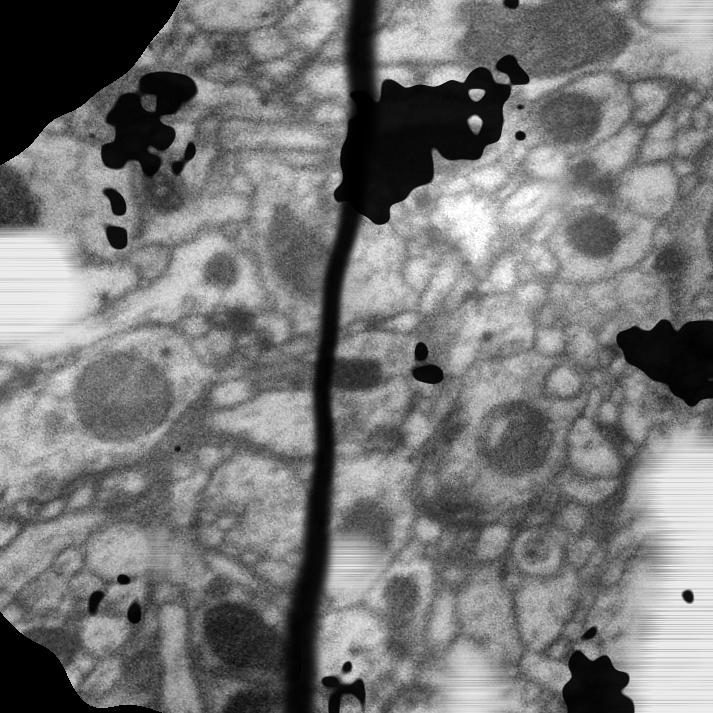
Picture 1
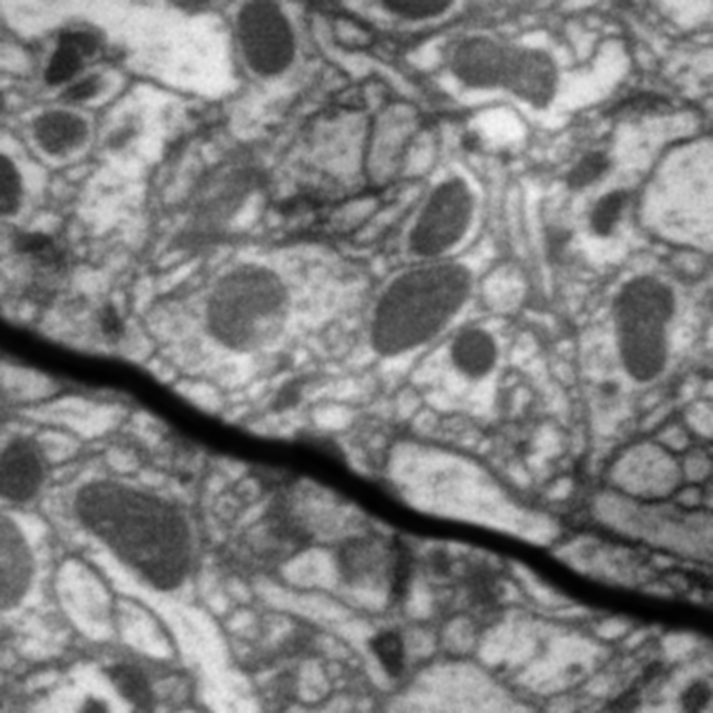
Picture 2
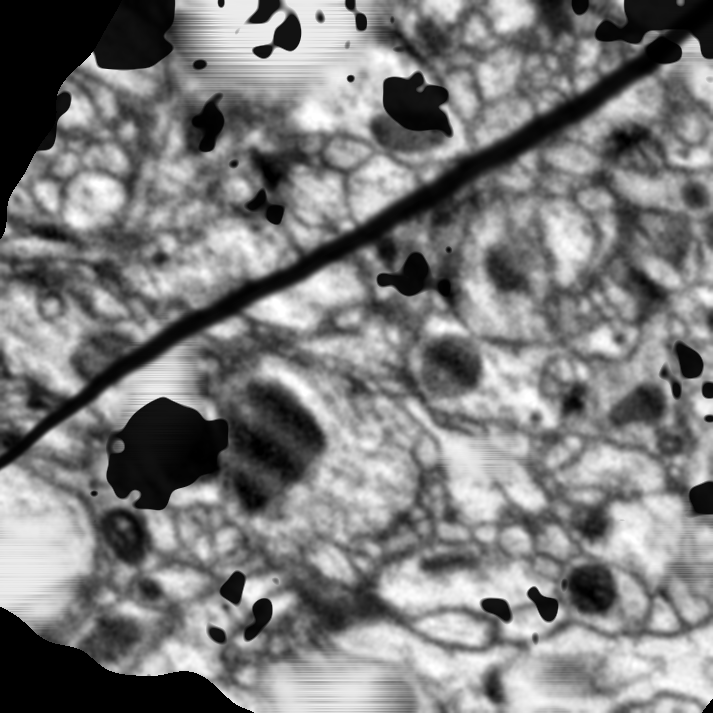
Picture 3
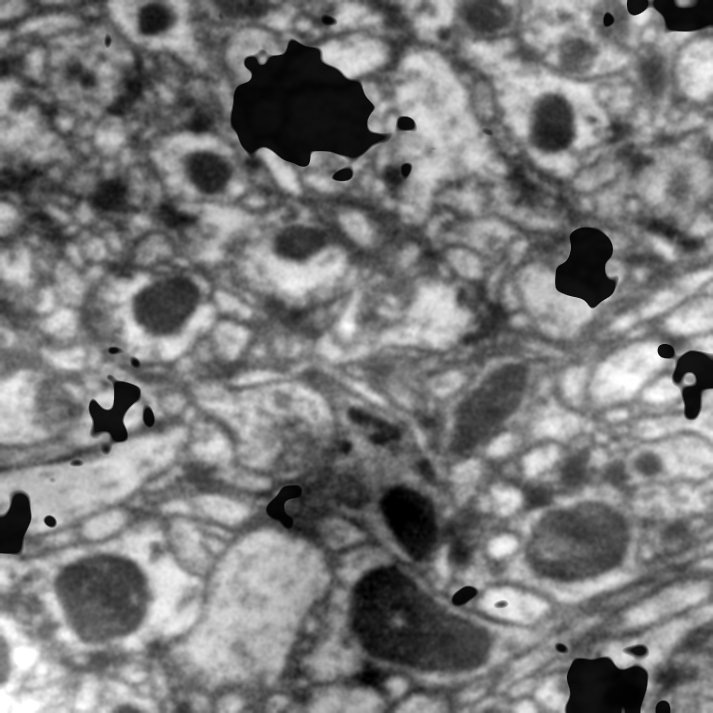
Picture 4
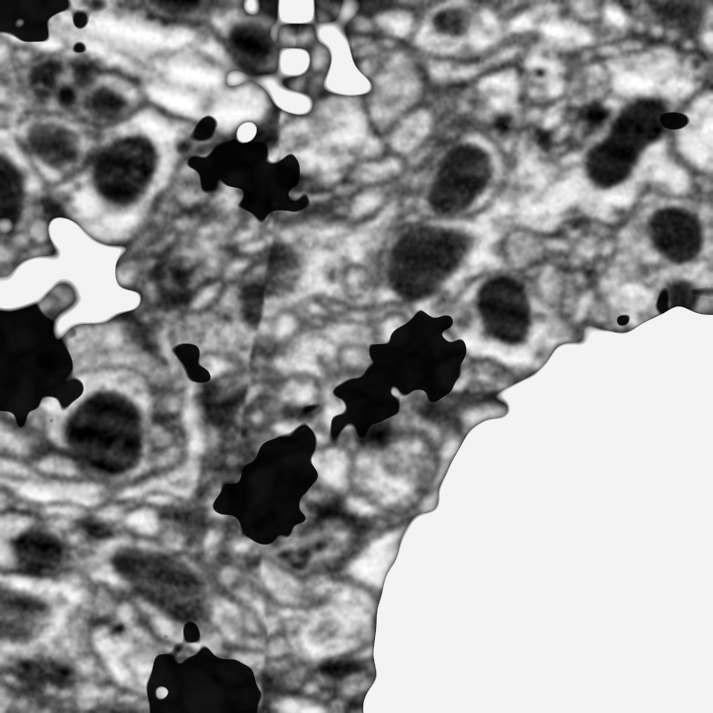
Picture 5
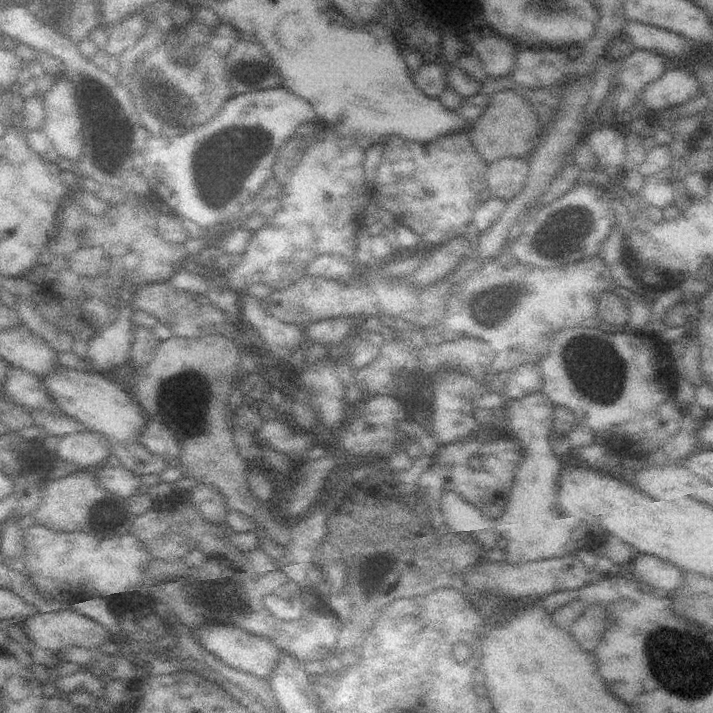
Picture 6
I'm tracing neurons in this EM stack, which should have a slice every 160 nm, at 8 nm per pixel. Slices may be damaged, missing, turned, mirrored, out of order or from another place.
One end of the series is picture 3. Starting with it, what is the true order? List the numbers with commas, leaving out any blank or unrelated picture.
3, 1, 2, 5, 6, 4

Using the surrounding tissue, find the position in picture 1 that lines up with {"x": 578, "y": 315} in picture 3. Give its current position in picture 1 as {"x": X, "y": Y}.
{"x": 583, "y": 385}

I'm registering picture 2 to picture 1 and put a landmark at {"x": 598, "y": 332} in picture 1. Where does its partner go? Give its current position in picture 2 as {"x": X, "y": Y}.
{"x": 112, "y": 345}

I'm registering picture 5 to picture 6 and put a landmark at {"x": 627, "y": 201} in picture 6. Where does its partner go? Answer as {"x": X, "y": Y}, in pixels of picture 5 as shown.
{"x": 521, "y": 147}

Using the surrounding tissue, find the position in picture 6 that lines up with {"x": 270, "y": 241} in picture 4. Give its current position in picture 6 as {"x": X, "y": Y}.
{"x": 491, "y": 306}

